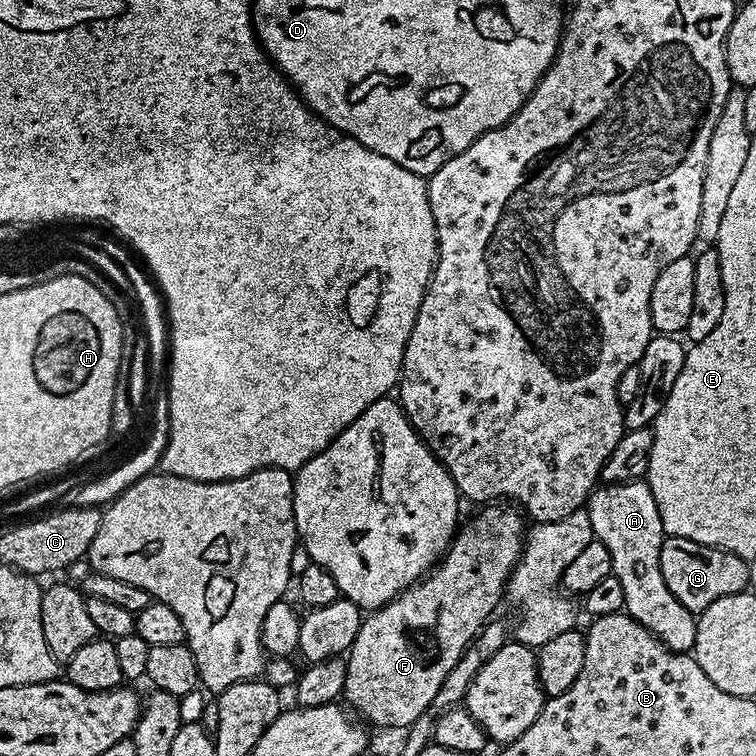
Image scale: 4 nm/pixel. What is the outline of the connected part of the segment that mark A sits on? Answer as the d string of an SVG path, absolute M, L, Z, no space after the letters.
M632 480L628 484L610 484L600 486L588 497L586 511L590 518L593 537L604 544L612 559L611 575L622 582L625 590L624 607L629 616L634 617L642 626L655 633L668 648L676 652L691 653L696 646L697 617L666 586L666 578L662 578L660 555L666 539L664 523L658 510L658 502L654 502L654 494L644 480Z

